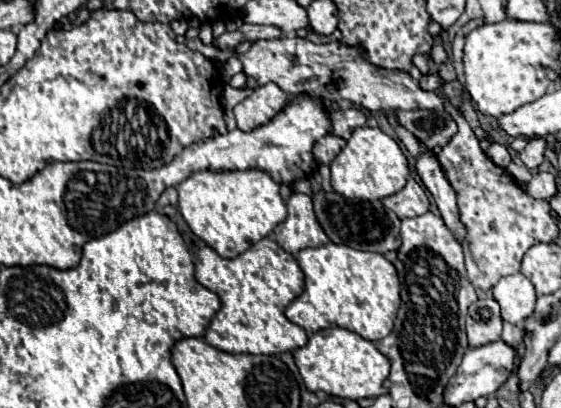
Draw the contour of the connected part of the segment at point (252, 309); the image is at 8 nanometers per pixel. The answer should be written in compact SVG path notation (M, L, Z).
M264 237L234 259L224 259L212 247L202 247L194 255L194 265L198 283L216 293L222 301L220 311L212 317L204 333L208 345L226 353L252 355L276 355L306 345L306 331L290 323L284 315L288 303L292 303L304 289L304 273L296 259L276 241Z

